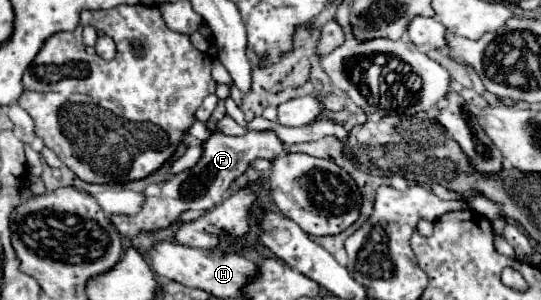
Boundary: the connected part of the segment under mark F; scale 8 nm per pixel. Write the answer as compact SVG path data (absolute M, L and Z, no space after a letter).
M218 101L212 117L206 121L206 127L212 131L210 137L206 141L202 141L202 157L200 161L192 167L186 169L178 175L174 175L172 179L164 181L160 187L160 195L156 197L146 197L142 203L142 211L136 215L112 215L110 221L116 225L116 229L120 231L120 235L124 237L136 237L142 231L156 231L156 229L164 229L170 223L174 223L180 213L184 211L208 211L210 207L214 207L216 203L220 203L230 187L230 183L240 177L256 159L272 159L276 157L284 145L278 141L276 135L270 133L246 133L242 137L230 137L224 135L216 129L216 123L224 117L224 103Z

